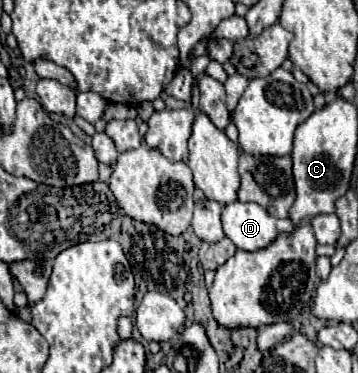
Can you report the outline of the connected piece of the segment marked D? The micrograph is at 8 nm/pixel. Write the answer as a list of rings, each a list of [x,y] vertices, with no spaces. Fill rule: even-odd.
[[[228,204],[222,210],[224,234],[236,244],[238,250],[256,252],[276,240],[278,234],[294,232],[292,220],[280,220],[270,216],[262,206],[256,204]]]

